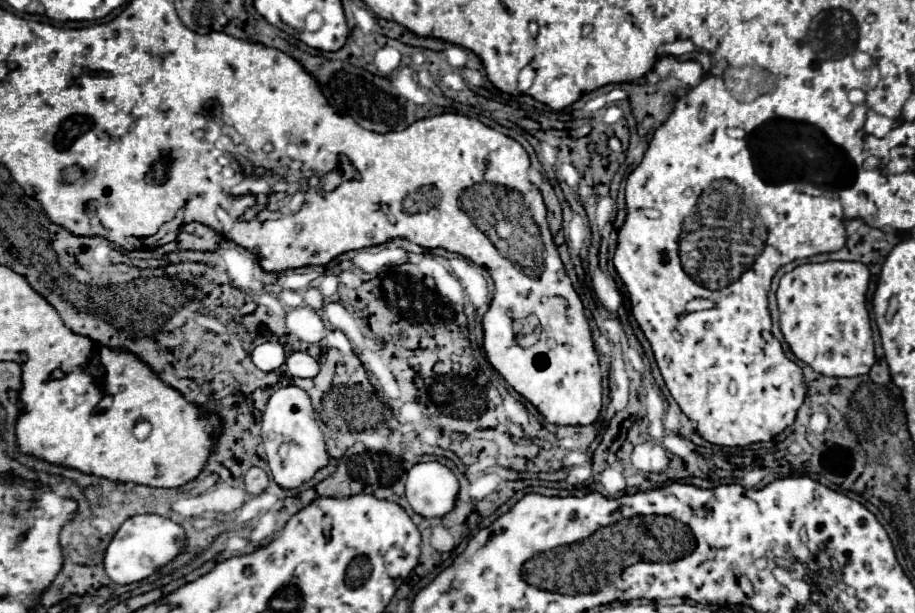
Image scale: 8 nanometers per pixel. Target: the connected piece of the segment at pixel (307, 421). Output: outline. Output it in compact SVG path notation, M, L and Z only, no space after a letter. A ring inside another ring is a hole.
M290 385L278 389L266 403L262 413L262 441L268 457L268 467L272 471L274 481L280 487L292 489L300 487L304 481L312 479L312 475L328 463L328 453L324 445L324 435L314 421L312 403L304 389Z

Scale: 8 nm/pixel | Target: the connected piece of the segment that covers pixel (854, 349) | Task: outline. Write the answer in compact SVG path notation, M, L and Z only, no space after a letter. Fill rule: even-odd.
M828 261L828 263L806 263L786 273L780 279L776 299L780 309L780 331L790 351L810 365L816 373L826 377L854 377L868 373L874 365L874 343L870 317L866 309L866 289L870 281L870 271L862 263L848 261Z

